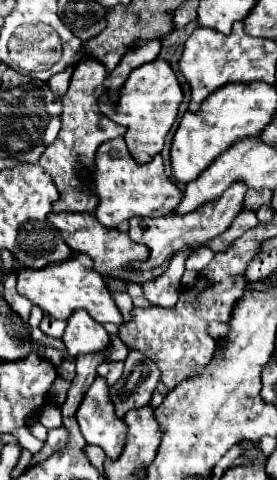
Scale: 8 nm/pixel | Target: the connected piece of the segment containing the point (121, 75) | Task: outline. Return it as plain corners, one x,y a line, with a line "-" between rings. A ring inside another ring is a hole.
157,40
141,44
133,52
129,50
125,54
125,58
121,60
121,64
111,74
105,74
105,66
101,66
97,60
91,60
91,58
81,60
81,64
77,64
73,78
71,78
71,86
61,100
63,102
61,132
59,132
57,140
51,146
47,146
47,150
43,152
43,156
39,160
39,164
53,176
53,182
59,190
59,200
53,206
53,212
63,212
63,210
93,212
93,208
97,208
97,196
93,196
93,190
83,186
83,182
81,182
83,170
95,168
95,152
103,142
125,134
125,128
121,128
113,120
105,118
105,114
99,110
97,104
101,100
105,100
105,104
115,104
117,92
119,92
121,84
125,84
129,72
141,64
155,60
159,56
159,50
161,50
161,42
157,42

